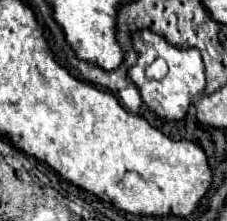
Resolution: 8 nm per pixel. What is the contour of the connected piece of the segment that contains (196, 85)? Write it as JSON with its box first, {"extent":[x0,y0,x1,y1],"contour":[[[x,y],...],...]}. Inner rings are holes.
{"extent":[128,31,204,121],"contour":[[[138,31],[132,35],[132,41],[138,49],[138,63],[128,71],[130,79],[136,83],[142,103],[160,119],[180,121],[186,117],[196,95],[204,91],[204,63],[198,49],[178,49],[170,45],[164,37],[152,31]]]}

